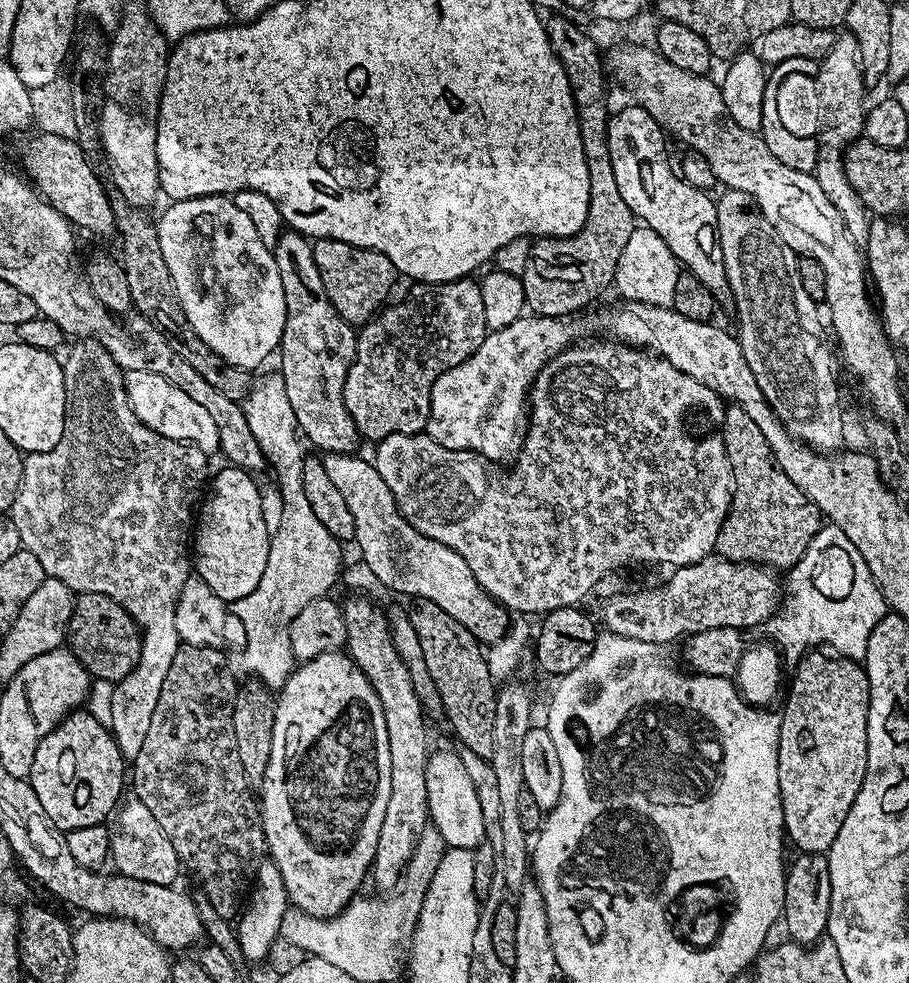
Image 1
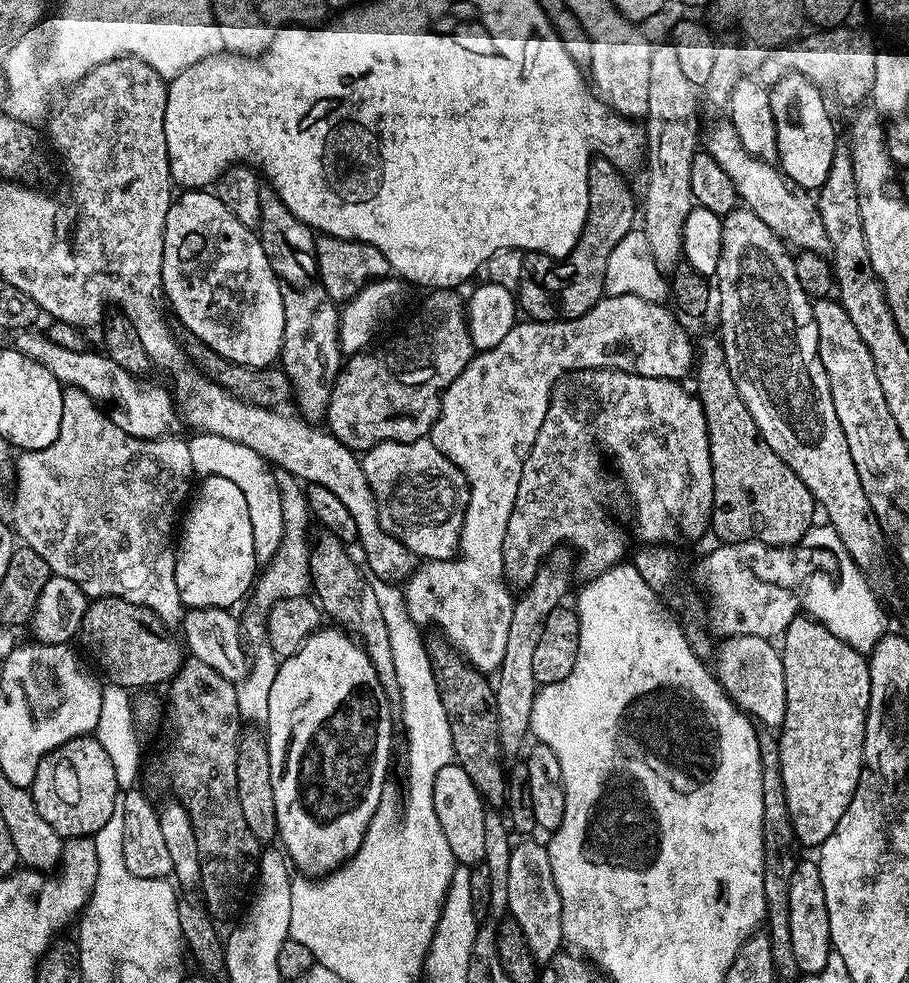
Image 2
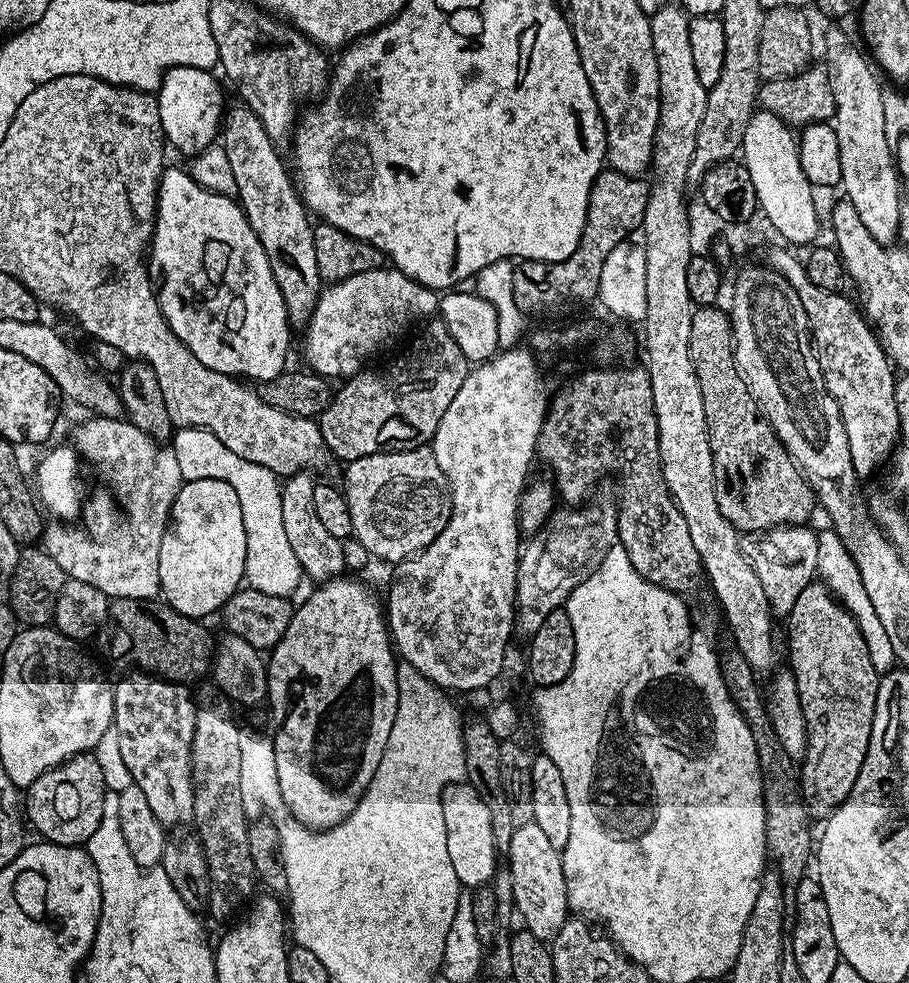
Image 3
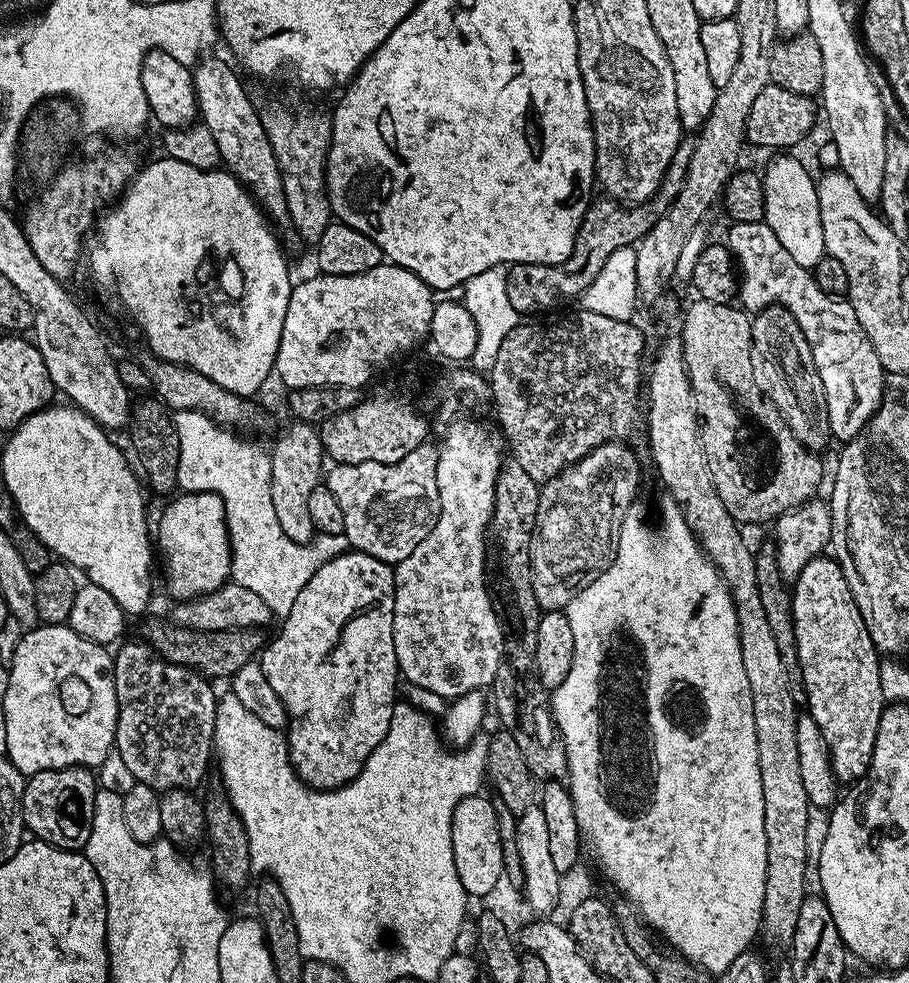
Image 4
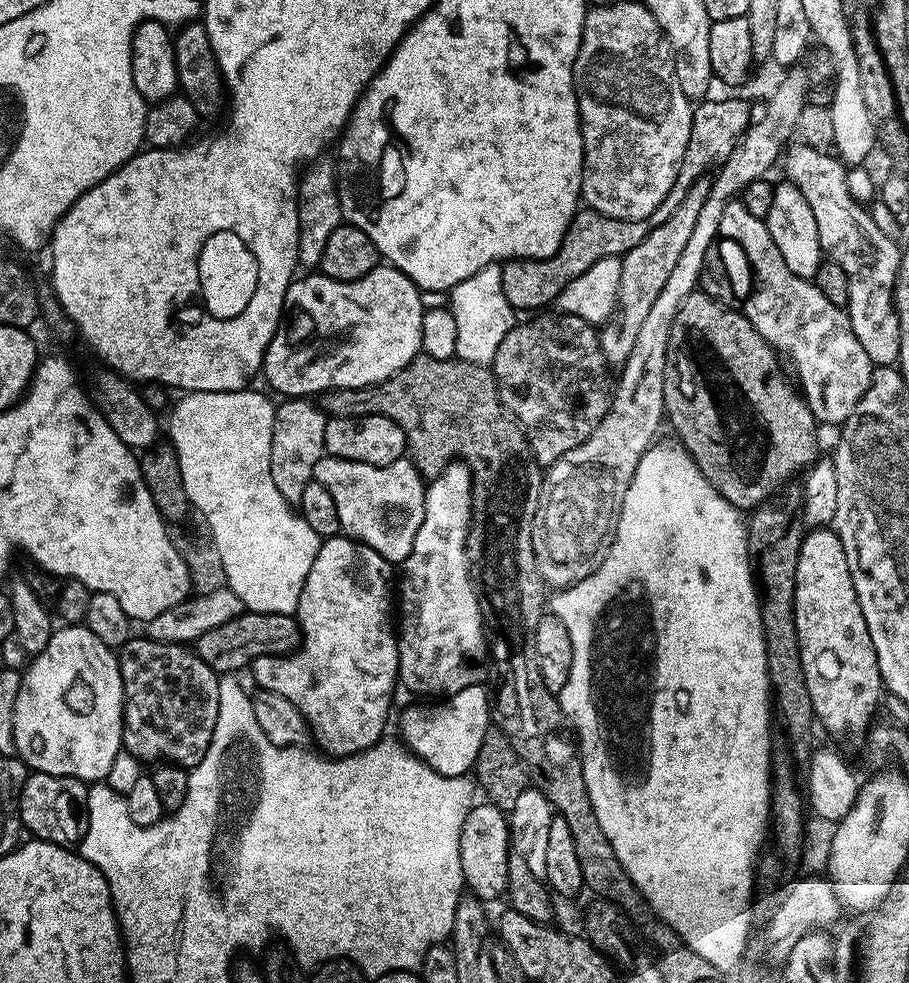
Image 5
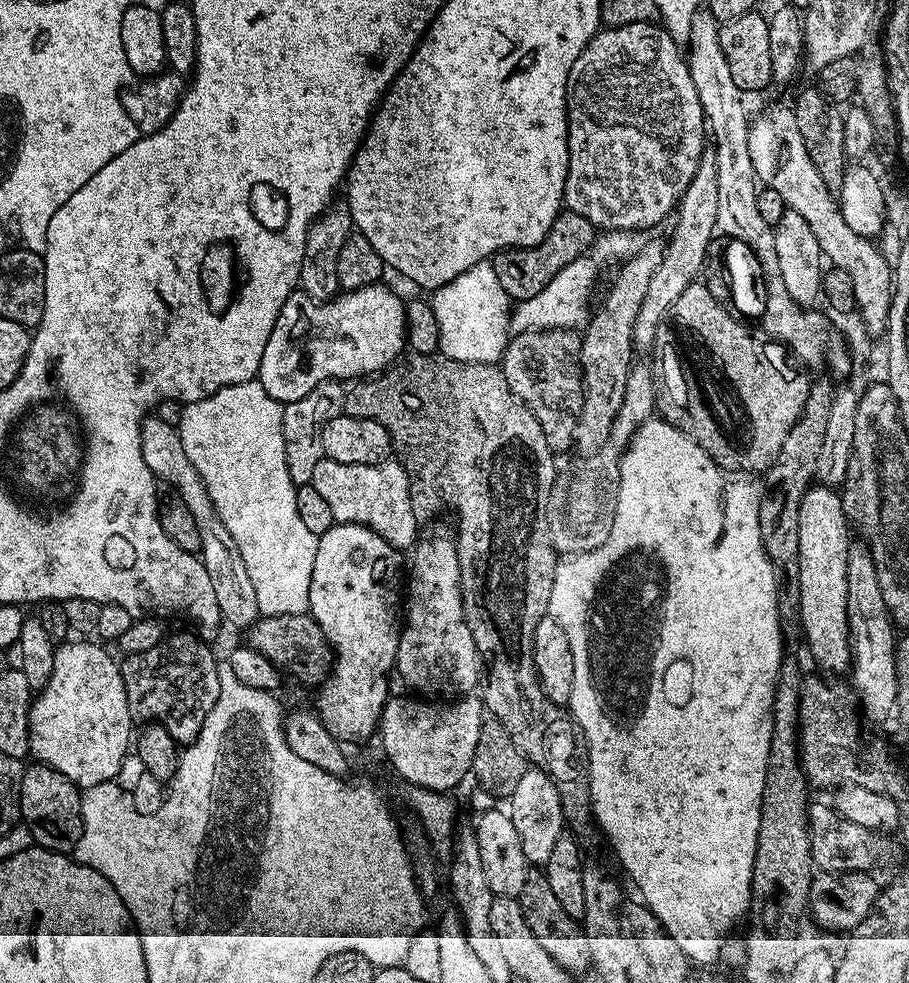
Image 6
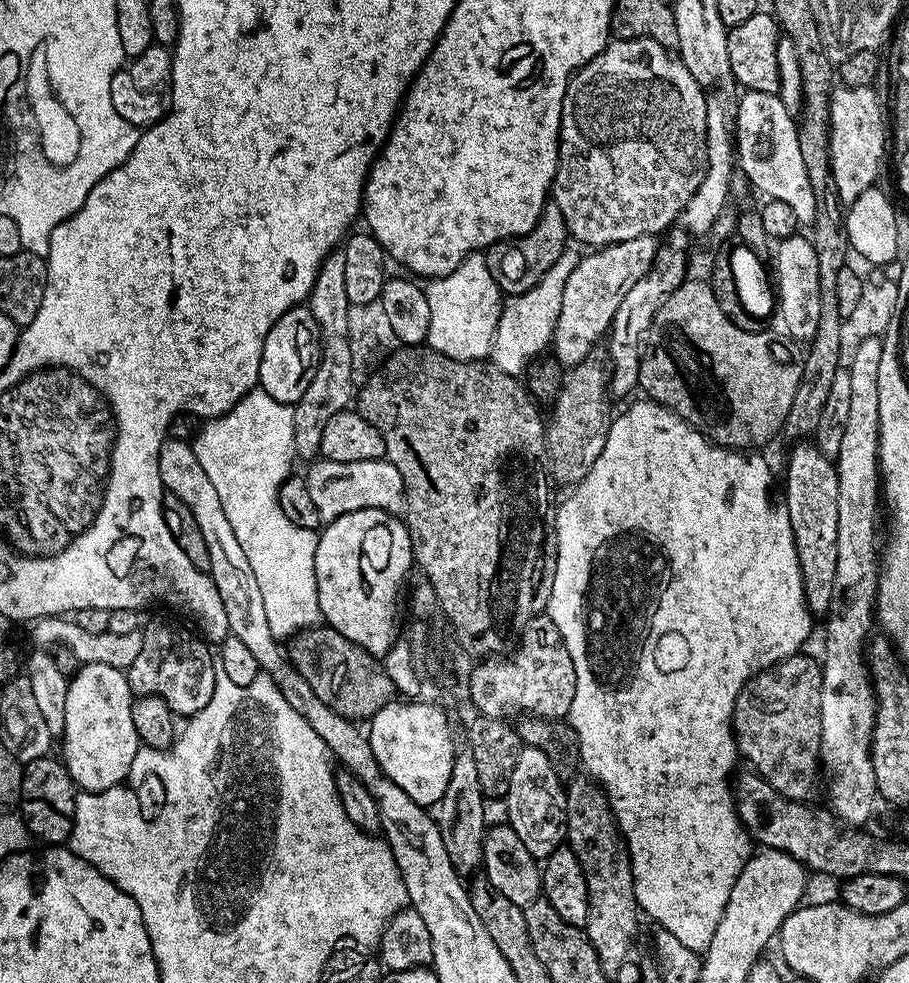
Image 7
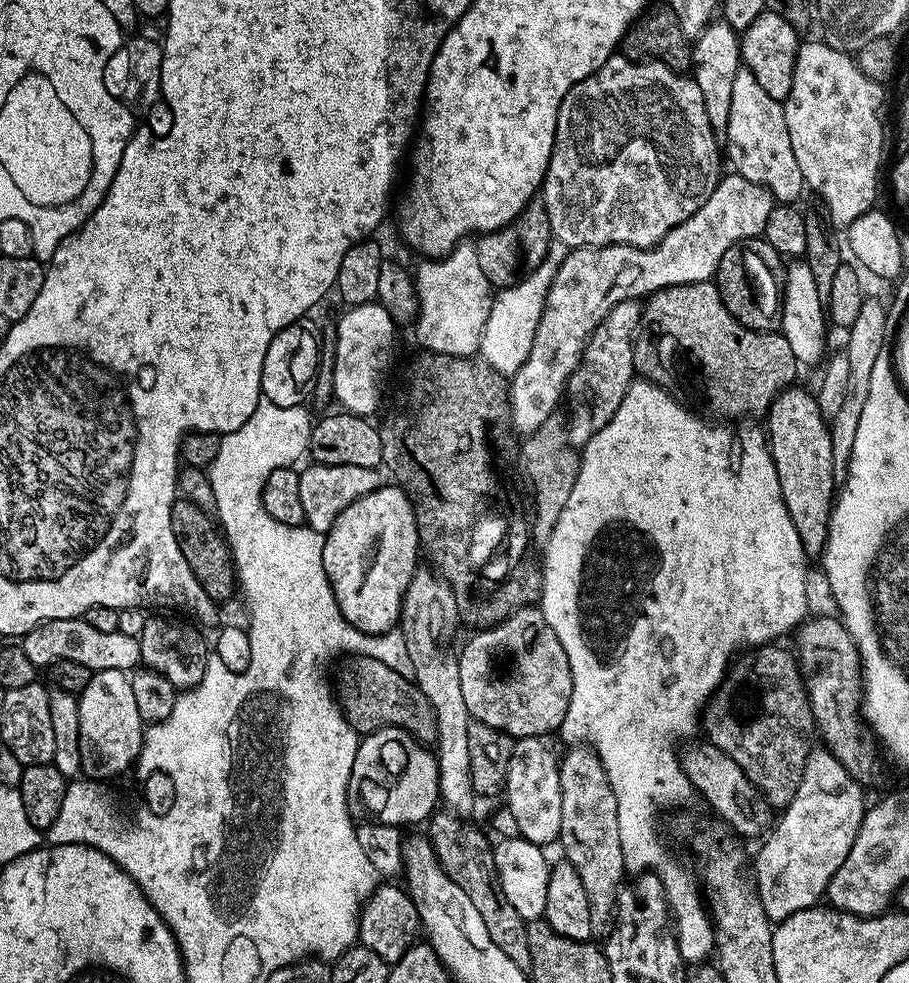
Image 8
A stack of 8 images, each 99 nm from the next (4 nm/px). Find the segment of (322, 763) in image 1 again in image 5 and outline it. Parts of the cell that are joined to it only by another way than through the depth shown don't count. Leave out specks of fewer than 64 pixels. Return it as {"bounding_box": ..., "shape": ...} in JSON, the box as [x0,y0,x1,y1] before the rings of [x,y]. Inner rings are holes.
{"bounding_box":[250,534,400,758],"shape":[[[341,534],[327,537],[321,543],[318,554],[314,558],[314,566],[310,566],[310,574],[306,574],[306,582],[302,586],[300,601],[294,613],[296,619],[300,621],[302,633],[299,648],[288,656],[263,656],[250,666],[250,673],[252,672],[253,678],[256,679],[257,685],[255,687],[265,692],[282,694],[282,698],[294,702],[294,706],[298,706],[302,718],[308,723],[308,730],[314,744],[316,740],[317,746],[315,745],[315,747],[321,753],[332,758],[353,756],[355,752],[365,752],[368,748],[380,743],[385,735],[384,723],[388,720],[388,707],[392,704],[392,691],[398,688],[398,673],[400,671],[398,646],[396,645],[397,637],[394,635],[394,576],[392,580],[392,568],[393,565],[386,558],[382,558],[382,554],[378,554],[378,550],[374,550],[350,536]]]}

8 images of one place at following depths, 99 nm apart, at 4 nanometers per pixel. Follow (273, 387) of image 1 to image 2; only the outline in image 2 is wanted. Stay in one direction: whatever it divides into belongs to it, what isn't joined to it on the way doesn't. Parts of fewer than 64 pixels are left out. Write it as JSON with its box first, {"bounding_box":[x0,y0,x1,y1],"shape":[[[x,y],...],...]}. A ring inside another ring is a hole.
{"bounding_box":[236,475,312,726],"shape":[[[285,475],[279,481],[280,497],[282,498],[282,522],[284,523],[284,537],[272,560],[267,561],[268,568],[259,573],[254,584],[254,597],[256,601],[248,608],[248,613],[242,616],[242,632],[246,637],[246,648],[251,660],[248,665],[246,678],[236,684],[236,697],[238,698],[238,714],[241,721],[252,726],[264,726],[268,723],[268,711],[270,710],[270,686],[274,686],[274,674],[280,669],[278,657],[273,652],[268,641],[268,629],[266,617],[269,608],[279,600],[303,596],[309,591],[312,582],[312,571],[308,554],[310,551],[310,536],[308,540],[308,524],[310,525],[310,513],[308,510],[308,498],[301,481],[295,476]]]}

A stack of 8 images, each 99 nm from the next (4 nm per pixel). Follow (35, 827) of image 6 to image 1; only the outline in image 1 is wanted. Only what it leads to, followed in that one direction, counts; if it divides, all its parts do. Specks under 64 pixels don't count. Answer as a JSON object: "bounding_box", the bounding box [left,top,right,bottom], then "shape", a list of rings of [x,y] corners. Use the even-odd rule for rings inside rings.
{"bounding_box":[27,710,126,834],"shape":[[[73,710],[56,725],[56,728],[50,730],[50,734],[46,734],[42,738],[42,742],[38,742],[38,750],[34,750],[34,766],[30,770],[27,781],[31,784],[34,794],[38,794],[38,802],[42,802],[42,810],[46,810],[46,814],[50,818],[52,825],[67,834],[78,830],[82,826],[104,824],[107,821],[107,816],[109,819],[115,813],[122,799],[122,793],[120,791],[126,788],[126,761],[122,749],[116,744],[116,739],[112,735],[109,725],[98,722],[98,719],[92,717],[87,710]]]}

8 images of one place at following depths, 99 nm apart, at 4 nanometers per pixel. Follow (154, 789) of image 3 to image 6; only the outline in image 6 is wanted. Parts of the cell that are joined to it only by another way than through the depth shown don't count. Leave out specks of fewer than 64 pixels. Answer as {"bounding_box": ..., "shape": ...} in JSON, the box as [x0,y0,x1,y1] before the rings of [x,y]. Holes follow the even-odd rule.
{"bounding_box":[120,632,222,745],"shape":[[[180,632],[167,635],[164,642],[151,650],[125,657],[121,661],[120,672],[127,694],[127,708],[132,718],[138,722],[161,722],[170,731],[177,745],[192,744],[201,732],[210,710],[217,704],[221,692],[222,673],[209,648],[209,643],[201,640],[199,635]]]}

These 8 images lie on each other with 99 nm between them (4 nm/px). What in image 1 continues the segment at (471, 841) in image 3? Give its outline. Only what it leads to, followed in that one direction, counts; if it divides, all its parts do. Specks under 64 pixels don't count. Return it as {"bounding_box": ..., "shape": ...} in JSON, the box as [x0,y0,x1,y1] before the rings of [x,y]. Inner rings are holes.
{"bounding_box":[426,751,485,848],"shape":[[[433,751],[426,766],[426,798],[428,799],[428,819],[431,827],[438,830],[440,838],[448,848],[471,848],[485,843],[482,824],[482,809],[478,804],[474,783],[466,774],[462,758],[455,751]]]}

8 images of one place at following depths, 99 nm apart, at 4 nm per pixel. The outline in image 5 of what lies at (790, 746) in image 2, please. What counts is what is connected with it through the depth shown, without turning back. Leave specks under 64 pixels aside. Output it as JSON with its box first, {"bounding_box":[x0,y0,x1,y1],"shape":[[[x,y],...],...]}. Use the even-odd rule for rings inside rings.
{"bounding_box":[794,527,882,741],"shape":[[[813,527],[800,547],[794,622],[813,717],[819,727],[821,724],[840,740],[863,741],[874,724],[872,715],[882,695],[880,671],[874,642],[870,642],[870,630],[866,618],[862,618],[862,606],[854,590],[854,578],[850,578],[846,550],[842,550],[840,536],[831,527]]]}

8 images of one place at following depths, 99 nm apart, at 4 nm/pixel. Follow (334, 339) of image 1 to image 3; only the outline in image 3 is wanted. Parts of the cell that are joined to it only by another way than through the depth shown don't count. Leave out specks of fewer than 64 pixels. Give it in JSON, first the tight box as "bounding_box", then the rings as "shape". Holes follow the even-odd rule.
{"bounding_box":[222,106,322,329],"shape":[[[237,106],[225,111],[222,143],[234,173],[234,182],[238,182],[235,199],[250,222],[250,230],[254,230],[258,242],[262,242],[262,250],[266,250],[270,270],[278,282],[278,290],[282,290],[288,323],[293,329],[303,329],[314,314],[322,281],[318,274],[318,258],[314,258],[314,224],[300,198],[293,173],[289,165],[288,168],[284,165],[281,149],[276,147],[270,134],[266,134],[266,126],[262,126],[249,108]]]}

